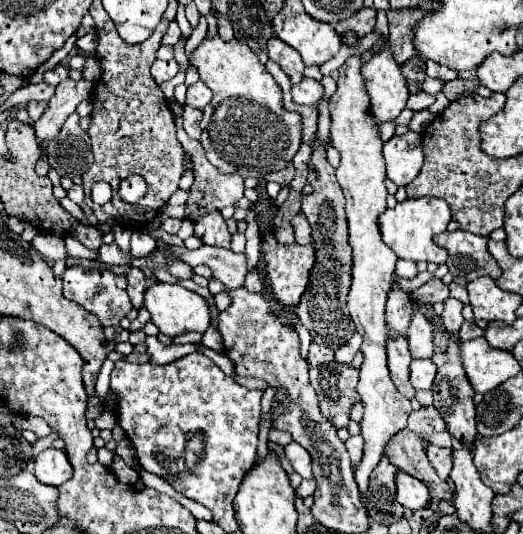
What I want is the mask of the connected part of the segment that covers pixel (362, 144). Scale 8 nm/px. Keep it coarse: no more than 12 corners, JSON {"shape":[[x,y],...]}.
{"shape":[[360,56],[340,68],[330,144],[342,160],[360,352],[360,492],[411,402],[386,366],[396,254],[382,242],[386,167]]}

